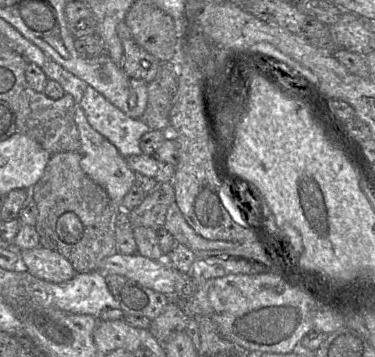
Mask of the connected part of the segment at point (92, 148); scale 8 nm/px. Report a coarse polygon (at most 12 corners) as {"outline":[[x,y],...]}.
{"outline":[[79,105],[82,170],[116,204],[136,173],[107,138],[92,128]]}

